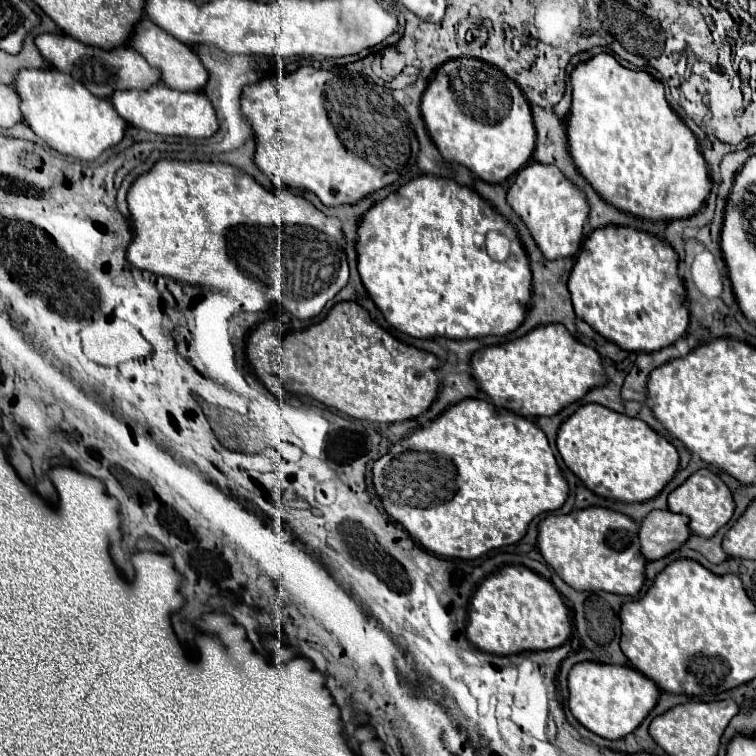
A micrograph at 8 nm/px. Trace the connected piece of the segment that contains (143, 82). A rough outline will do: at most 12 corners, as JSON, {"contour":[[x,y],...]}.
{"contour":[[61,34],[35,44],[91,94],[161,84],[161,70],[131,46],[111,52]]}

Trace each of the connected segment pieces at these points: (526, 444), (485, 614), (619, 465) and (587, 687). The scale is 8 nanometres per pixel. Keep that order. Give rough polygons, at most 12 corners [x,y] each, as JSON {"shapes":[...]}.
{"shapes":[[[467,398],[373,464],[425,550],[475,560],[569,496],[533,420]],[[493,572],[467,638],[509,656],[565,644],[571,616],[547,578]],[[585,404],[557,450],[585,486],[645,502],[679,452],[639,418]],[[579,662],[569,710],[593,734],[631,734],[659,700],[629,666]]]}

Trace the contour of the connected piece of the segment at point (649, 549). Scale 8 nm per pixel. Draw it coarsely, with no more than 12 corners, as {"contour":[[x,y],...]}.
{"contour":[[653,510],[641,522],[647,560],[679,550],[691,536],[689,518]]}

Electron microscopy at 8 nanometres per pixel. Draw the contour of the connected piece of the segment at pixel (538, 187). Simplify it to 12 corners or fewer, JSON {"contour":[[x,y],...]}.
{"contour":[[541,162],[517,174],[507,202],[543,256],[579,252],[587,196]]}

